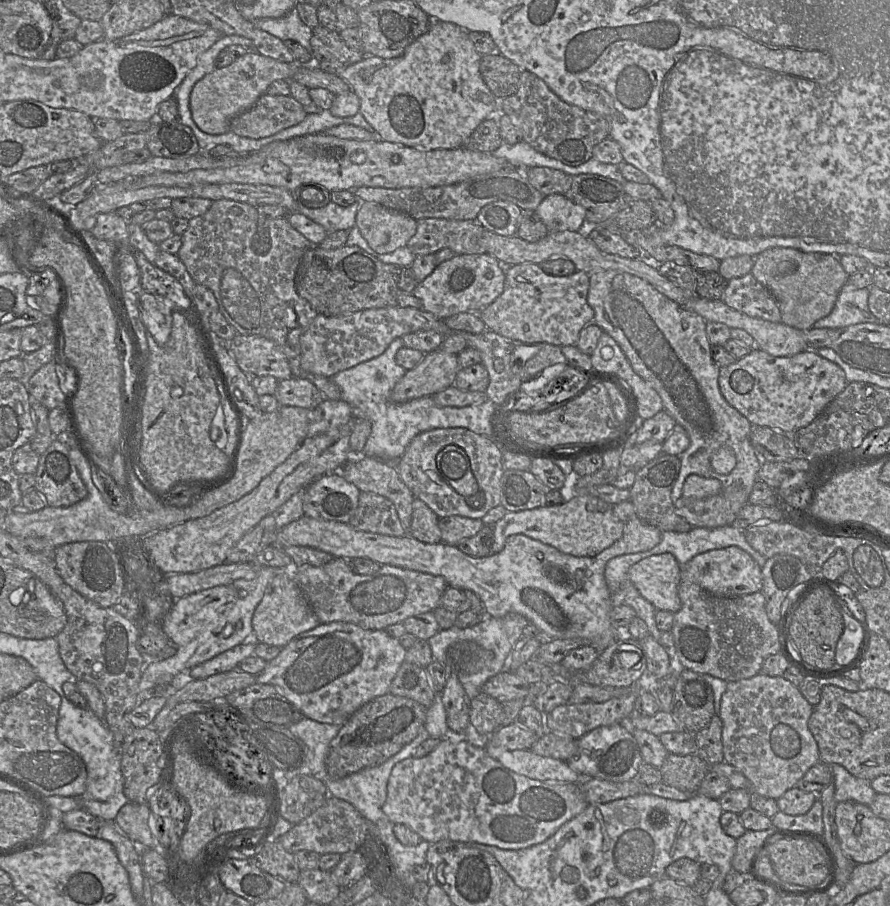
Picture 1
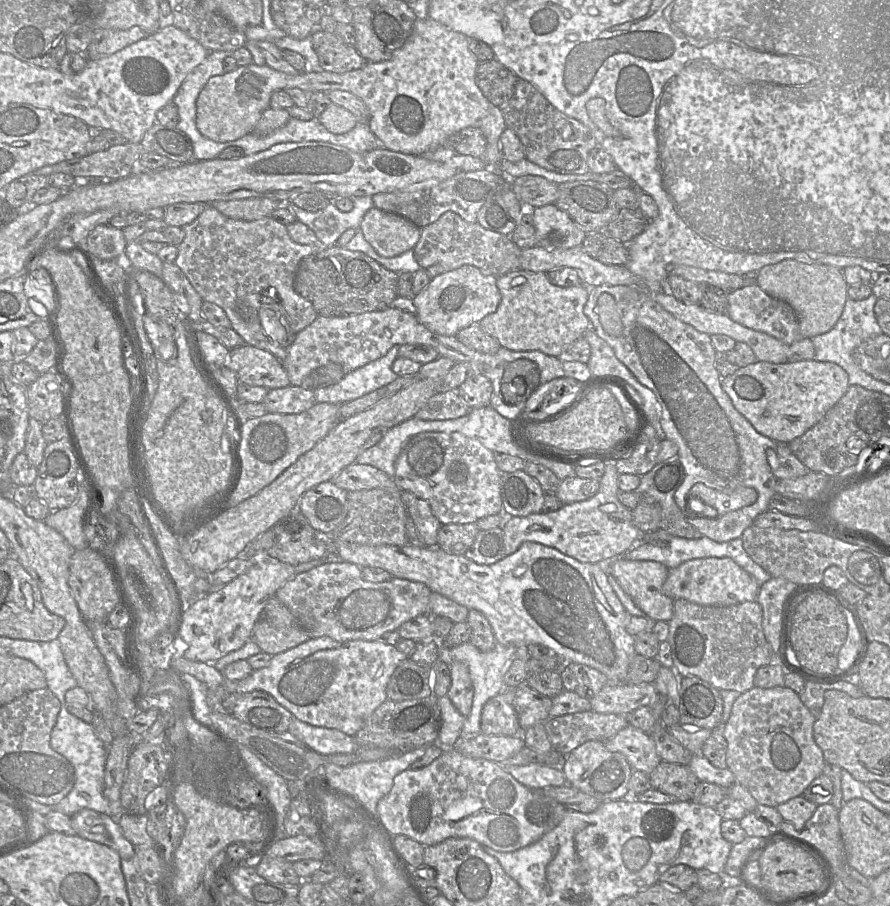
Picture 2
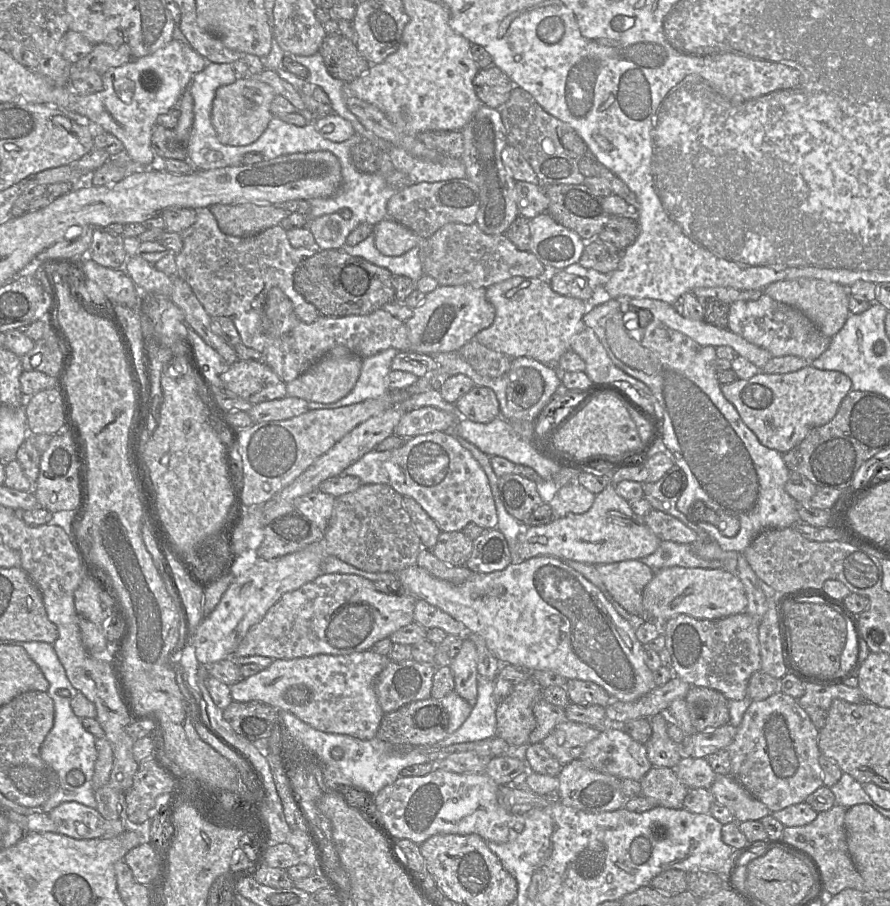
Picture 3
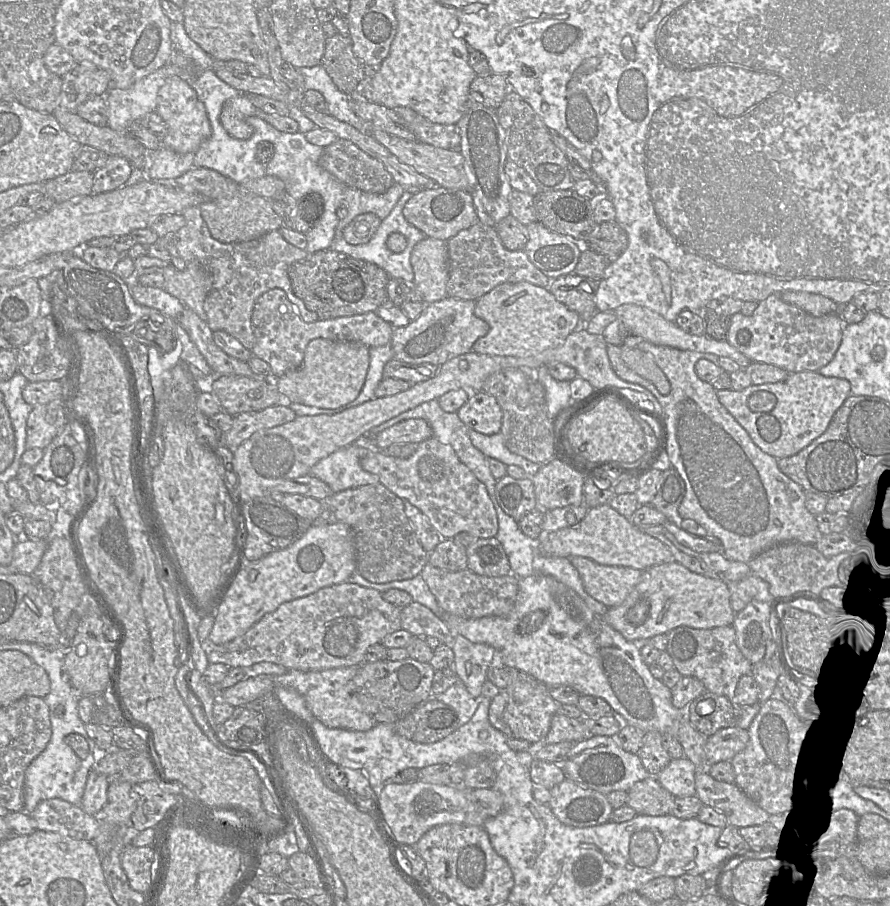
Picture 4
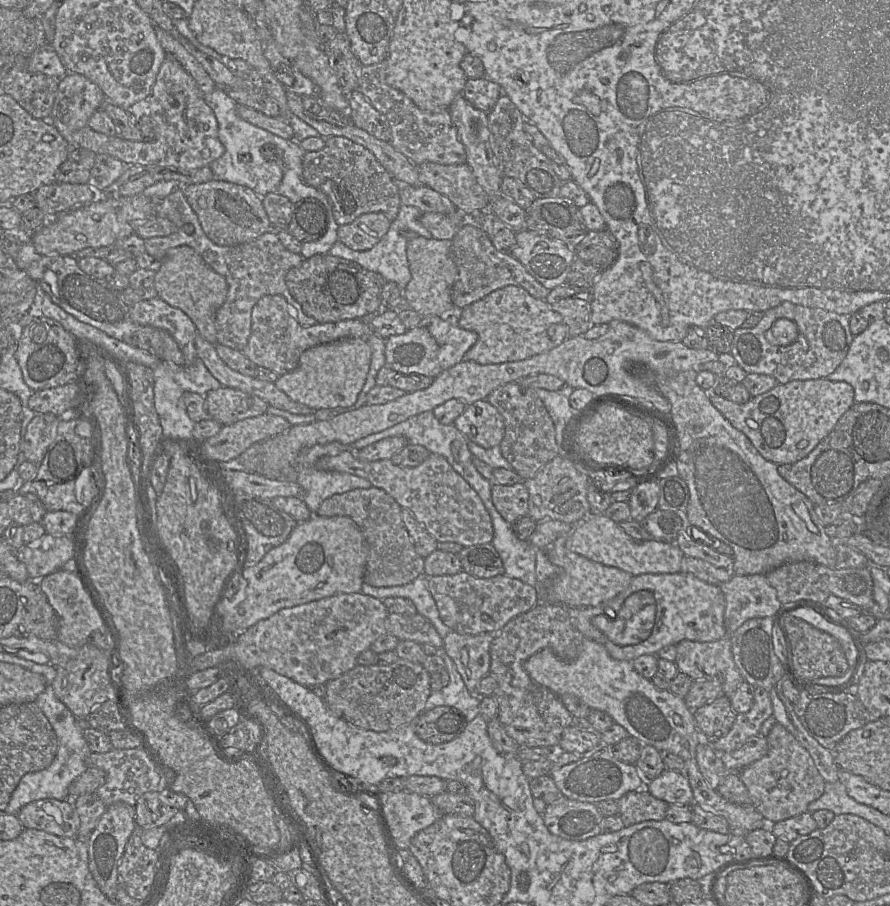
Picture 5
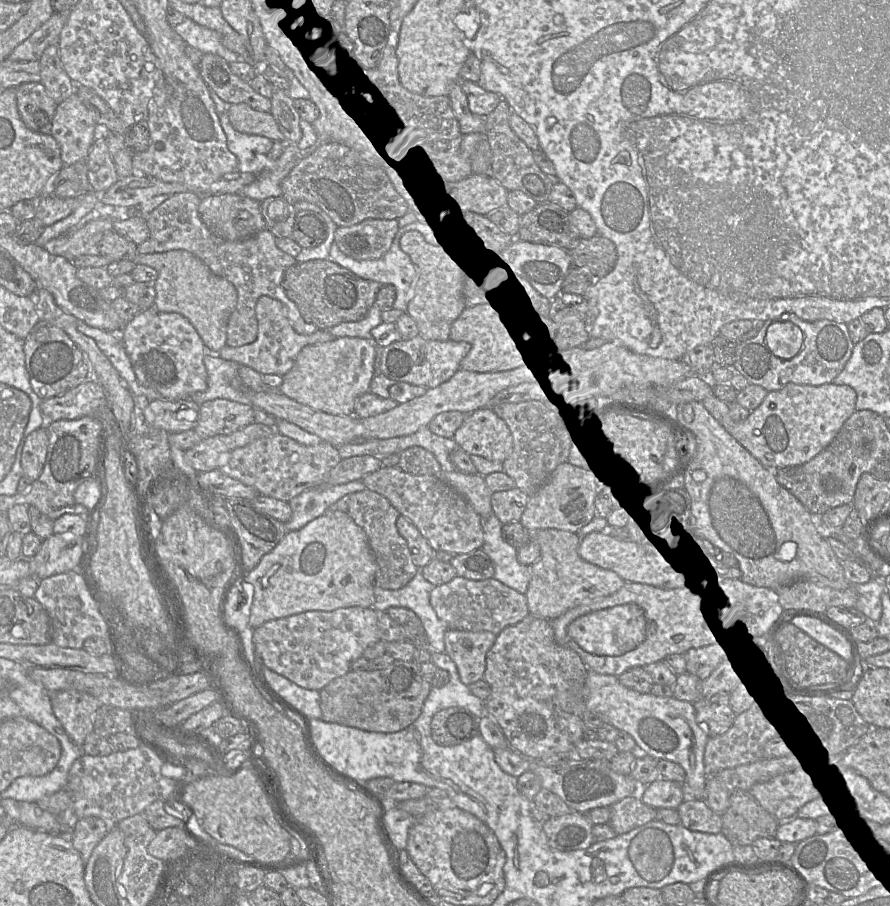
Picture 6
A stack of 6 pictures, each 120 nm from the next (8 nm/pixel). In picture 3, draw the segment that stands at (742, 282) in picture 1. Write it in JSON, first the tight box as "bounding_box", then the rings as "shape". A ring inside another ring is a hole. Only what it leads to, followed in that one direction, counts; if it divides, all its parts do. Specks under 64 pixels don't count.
{"bounding_box":[728,293,831,362],"shape":[[[763,293],[757,300],[737,300],[730,304],[728,329],[748,342],[766,349],[772,357],[787,355],[798,356],[809,362],[817,359],[830,345],[831,338],[824,335],[819,328],[800,310],[772,299]]]}

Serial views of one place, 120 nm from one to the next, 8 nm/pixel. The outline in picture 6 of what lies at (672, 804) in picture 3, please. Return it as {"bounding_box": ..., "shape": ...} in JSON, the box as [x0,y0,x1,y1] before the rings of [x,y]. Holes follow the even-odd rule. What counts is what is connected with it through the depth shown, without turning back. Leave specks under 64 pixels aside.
{"bounding_box":[609,795,657,835],"shape":[[[631,795],[611,806],[609,824],[616,835],[620,835],[655,820],[656,815],[657,809],[645,804],[639,797]]]}

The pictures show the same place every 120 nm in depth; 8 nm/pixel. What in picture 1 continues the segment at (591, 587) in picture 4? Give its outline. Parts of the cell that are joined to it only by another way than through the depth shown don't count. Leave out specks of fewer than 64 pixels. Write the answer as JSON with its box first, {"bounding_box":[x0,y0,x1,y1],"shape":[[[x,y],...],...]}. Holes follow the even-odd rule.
{"bounding_box":[628,553,681,613],"shape":[[[671,553],[652,555],[630,567],[628,580],[657,611],[664,610],[676,613],[681,608],[678,595],[678,588],[681,583],[681,569],[681,565]]]}

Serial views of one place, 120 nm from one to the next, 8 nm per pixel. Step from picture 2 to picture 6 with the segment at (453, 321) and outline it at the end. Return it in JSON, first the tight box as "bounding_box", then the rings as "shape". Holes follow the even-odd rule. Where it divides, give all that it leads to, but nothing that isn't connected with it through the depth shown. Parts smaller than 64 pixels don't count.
{"bounding_box":[379,335,471,388],"shape":[[[417,335],[410,340],[402,339],[382,348],[379,372],[396,381],[435,388],[459,370],[461,361],[470,350],[471,344],[467,342],[425,340]]]}

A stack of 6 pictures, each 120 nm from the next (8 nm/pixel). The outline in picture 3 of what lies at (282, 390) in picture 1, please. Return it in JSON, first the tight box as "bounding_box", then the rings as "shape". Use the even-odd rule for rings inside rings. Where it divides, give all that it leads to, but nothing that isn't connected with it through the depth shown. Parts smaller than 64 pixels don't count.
{"bounding_box":[247,396,308,423],"shape":[[[286,396],[254,404],[247,411],[252,423],[286,420],[305,413],[308,402],[297,397]]]}

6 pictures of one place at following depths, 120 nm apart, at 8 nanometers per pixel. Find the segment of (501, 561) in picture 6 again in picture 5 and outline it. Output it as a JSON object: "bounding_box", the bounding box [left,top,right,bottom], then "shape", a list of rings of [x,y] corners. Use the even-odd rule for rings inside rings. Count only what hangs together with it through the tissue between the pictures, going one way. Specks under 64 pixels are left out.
{"bounding_box":[486,507,537,586],"shape":[[[495,507],[486,509],[493,524],[492,545],[499,554],[504,567],[504,574],[522,582],[537,586],[536,549],[530,541],[516,537],[511,524],[499,514]]]}

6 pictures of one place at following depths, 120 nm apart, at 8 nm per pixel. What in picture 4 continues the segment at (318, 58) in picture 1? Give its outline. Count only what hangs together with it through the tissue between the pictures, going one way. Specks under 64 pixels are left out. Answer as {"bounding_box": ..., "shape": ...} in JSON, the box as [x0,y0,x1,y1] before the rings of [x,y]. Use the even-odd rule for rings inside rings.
{"bounding_box":[321,36,365,95],"shape":[[[350,36],[327,37],[321,64],[340,91],[347,95],[360,91],[365,65],[354,54]]]}

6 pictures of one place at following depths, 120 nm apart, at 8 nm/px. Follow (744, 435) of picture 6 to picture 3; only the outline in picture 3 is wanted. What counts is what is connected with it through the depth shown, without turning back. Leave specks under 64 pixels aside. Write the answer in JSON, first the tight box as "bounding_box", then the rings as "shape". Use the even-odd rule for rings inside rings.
{"bounding_box":[721,364,852,454],"shape":[[[812,364],[785,374],[761,371],[750,379],[721,385],[725,398],[764,446],[782,454],[803,441],[809,432],[828,423],[844,397],[852,390],[851,379],[842,372],[820,370]]]}

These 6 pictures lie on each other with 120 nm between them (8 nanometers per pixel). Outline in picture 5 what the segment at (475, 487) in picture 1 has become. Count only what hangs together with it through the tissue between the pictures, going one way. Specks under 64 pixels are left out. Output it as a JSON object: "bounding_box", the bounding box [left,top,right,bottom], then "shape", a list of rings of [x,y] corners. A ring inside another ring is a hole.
{"bounding_box":[316,451,493,547],"shape":[[[345,451],[335,456],[320,458],[316,462],[316,468],[325,471],[349,473],[367,479],[372,486],[383,489],[402,508],[409,509],[415,518],[424,525],[426,530],[438,542],[455,542],[463,547],[492,542],[493,524],[481,498],[441,455],[431,453],[429,457],[417,467],[402,467],[395,465],[391,459],[364,462],[356,457],[355,451]]]}

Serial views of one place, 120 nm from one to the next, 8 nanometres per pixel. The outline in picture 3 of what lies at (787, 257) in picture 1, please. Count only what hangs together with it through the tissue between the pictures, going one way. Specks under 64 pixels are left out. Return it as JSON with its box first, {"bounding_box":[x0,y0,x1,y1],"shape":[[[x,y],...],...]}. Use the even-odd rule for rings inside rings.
{"bounding_box":[763,278,850,337],"shape":[[[807,278],[780,280],[769,284],[763,293],[778,302],[800,310],[828,337],[833,337],[839,332],[850,315],[849,290],[834,282]]]}

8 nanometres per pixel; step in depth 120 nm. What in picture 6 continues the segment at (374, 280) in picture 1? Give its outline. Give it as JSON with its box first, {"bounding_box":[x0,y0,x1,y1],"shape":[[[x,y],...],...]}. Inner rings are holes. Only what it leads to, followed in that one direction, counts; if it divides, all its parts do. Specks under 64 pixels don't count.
{"bounding_box":[283,259,381,330],"shape":[[[329,259],[297,263],[286,270],[283,280],[288,298],[296,304],[303,319],[321,330],[365,319],[381,287],[380,283],[361,278]]]}

